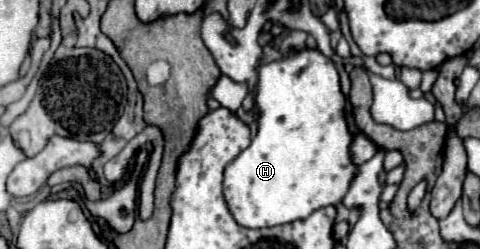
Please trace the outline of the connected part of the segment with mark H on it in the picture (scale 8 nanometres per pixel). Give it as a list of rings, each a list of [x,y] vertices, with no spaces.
[[[305,47],[301,51],[289,51],[291,53],[287,53],[283,59],[259,67],[259,83],[255,95],[259,115],[257,135],[253,137],[251,145],[225,169],[225,201],[235,221],[249,229],[285,225],[297,219],[305,219],[325,205],[337,205],[343,201],[349,183],[357,175],[357,167],[351,163],[349,157],[351,135],[343,115],[345,95],[341,93],[339,73],[333,61],[319,49]]]

